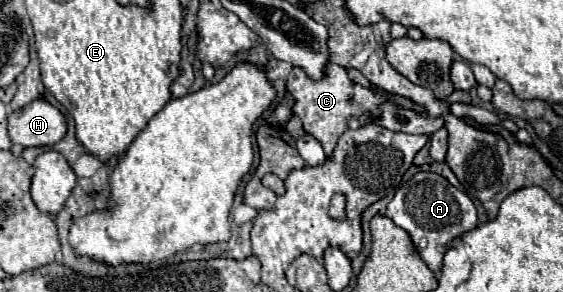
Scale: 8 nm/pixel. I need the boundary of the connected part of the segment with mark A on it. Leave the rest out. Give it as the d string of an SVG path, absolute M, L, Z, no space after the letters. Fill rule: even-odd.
M417 172L413 178L409 178L395 192L385 210L385 216L389 216L399 228L409 232L417 252L433 272L439 272L449 240L477 226L477 210L471 198L435 172Z

